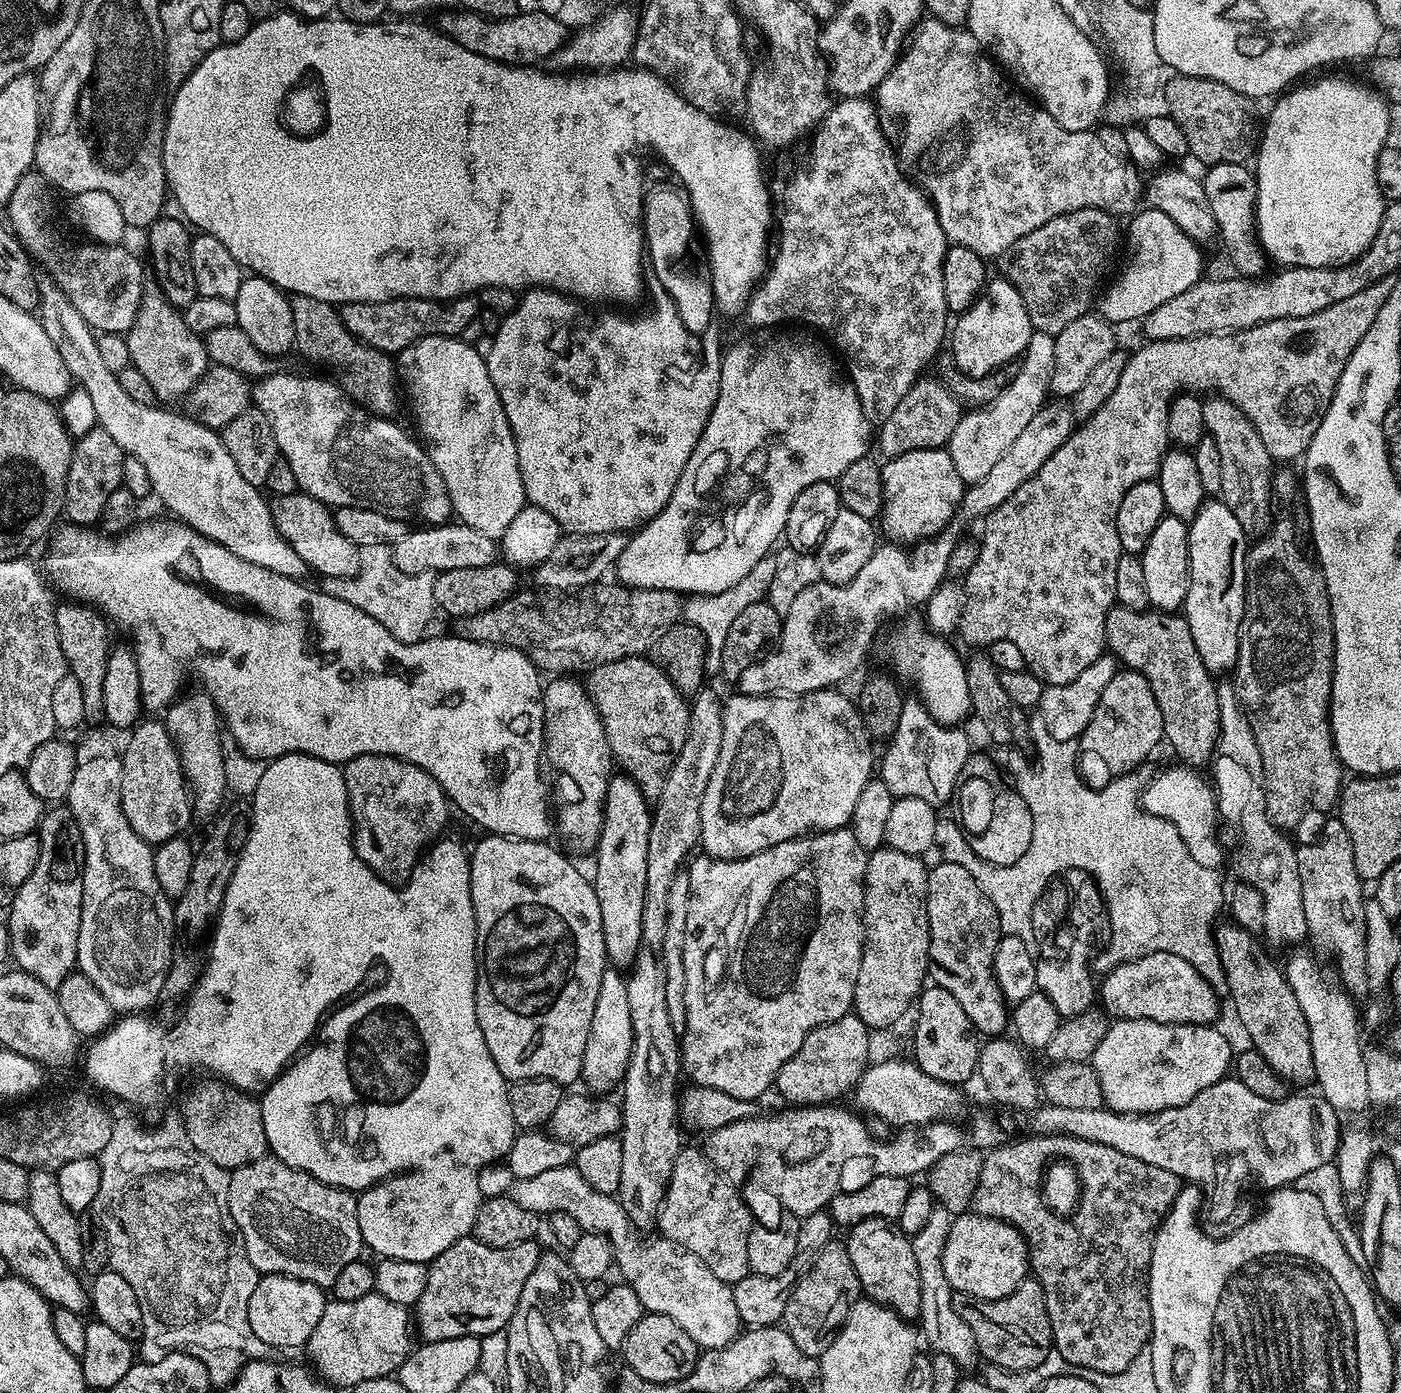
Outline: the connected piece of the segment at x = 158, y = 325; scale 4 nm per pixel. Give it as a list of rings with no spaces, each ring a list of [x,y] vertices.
[[[155,282],[145,283],[138,314],[134,314],[126,339],[130,346],[131,367],[137,368],[146,377],[146,382],[150,382],[157,401],[183,401],[210,367],[203,339],[188,328],[183,311],[165,298]]]

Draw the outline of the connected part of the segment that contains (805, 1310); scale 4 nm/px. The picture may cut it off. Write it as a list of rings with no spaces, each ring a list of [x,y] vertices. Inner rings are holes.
[[[829,1242],[815,1257],[816,1265],[799,1281],[793,1283],[792,1292],[784,1307],[782,1327],[794,1338],[794,1346],[807,1356],[819,1357],[828,1348],[832,1337],[840,1331],[848,1309],[858,1296],[860,1283],[850,1266],[848,1249],[843,1243]]]

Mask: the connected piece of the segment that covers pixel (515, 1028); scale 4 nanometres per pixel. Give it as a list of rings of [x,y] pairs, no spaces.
[[[491,834],[483,837],[476,844],[476,849],[471,849],[468,865],[470,866],[470,898],[474,906],[474,918],[476,919],[476,1013],[478,1014],[478,1026],[482,1030],[482,1038],[486,1038],[486,1046],[490,1050],[490,1058],[494,1058],[494,1066],[504,1075],[505,1080],[515,1082],[518,1080],[533,1080],[534,1078],[546,1078],[558,1082],[561,1086],[577,1083],[580,1080],[580,1067],[582,1066],[582,1054],[586,1046],[586,1034],[590,1034],[590,1018],[594,1018],[594,1002],[598,1002],[598,986],[602,986],[602,974],[606,971],[606,946],[604,945],[604,935],[602,934],[602,910],[598,910],[598,894],[595,883],[588,880],[559,852],[556,848],[551,848],[551,843],[543,840],[515,840],[512,836],[493,836]]]

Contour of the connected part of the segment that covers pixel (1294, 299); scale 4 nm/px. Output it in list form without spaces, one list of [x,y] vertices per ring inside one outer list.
[[[1284,266],[1277,276],[1265,274],[1259,278],[1235,278],[1236,280],[1208,280],[1202,278],[1190,290],[1182,290],[1178,298],[1170,298],[1170,302],[1162,302],[1158,310],[1145,316],[1142,327],[1149,341],[1153,340],[1185,340],[1195,336],[1205,336],[1215,332],[1237,332],[1250,326],[1265,324],[1278,318],[1306,318],[1306,314],[1318,314],[1318,310],[1326,310],[1330,302],[1330,272],[1327,268],[1293,268]]]

